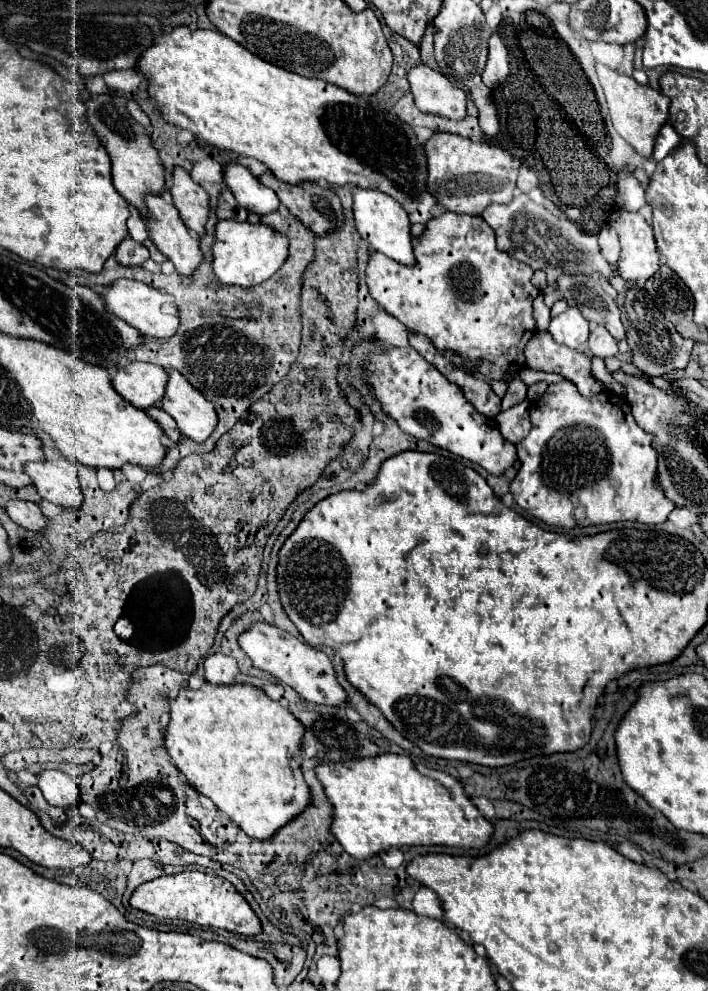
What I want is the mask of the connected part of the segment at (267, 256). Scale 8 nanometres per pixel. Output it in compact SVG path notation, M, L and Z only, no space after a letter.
M218 221L214 251L214 273L226 285L254 287L268 281L288 259L288 237L262 223L240 223L240 221Z

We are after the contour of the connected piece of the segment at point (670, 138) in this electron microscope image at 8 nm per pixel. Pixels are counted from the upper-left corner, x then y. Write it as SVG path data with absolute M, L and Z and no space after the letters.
M666 123L660 129L660 135L656 135L656 145L654 145L654 151L652 151L652 161L664 159L680 143L682 143L682 137L676 133L676 129L670 123Z

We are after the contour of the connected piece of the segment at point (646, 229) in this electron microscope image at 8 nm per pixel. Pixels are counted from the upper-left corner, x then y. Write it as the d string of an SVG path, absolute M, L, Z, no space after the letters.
M624 209L617 210L612 215L610 225L616 229L616 233L620 237L620 247L622 247L620 259L618 259L618 275L622 279L630 279L630 281L646 281L646 279L650 279L660 267L652 227L646 223L646 219L640 213Z

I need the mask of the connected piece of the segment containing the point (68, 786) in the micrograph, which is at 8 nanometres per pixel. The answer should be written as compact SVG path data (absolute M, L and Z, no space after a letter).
M48 769L38 775L38 787L54 807L72 807L80 801L80 785L64 771Z

